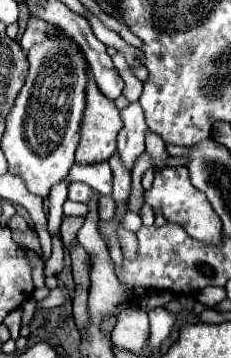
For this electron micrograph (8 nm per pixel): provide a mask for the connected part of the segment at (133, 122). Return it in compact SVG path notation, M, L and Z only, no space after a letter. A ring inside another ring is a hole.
M132 102L126 108L122 108L120 118L124 122L124 128L118 134L118 154L124 166L132 170L134 160L144 152L144 138L150 128L146 126L146 118L140 102Z

